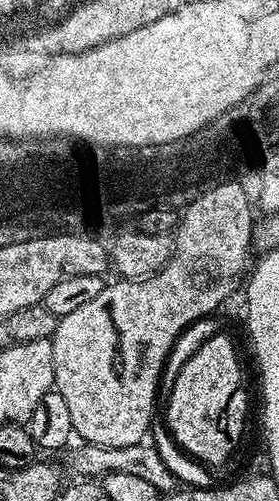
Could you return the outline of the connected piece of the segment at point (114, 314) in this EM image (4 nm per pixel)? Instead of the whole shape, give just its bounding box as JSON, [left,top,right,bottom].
[51,181,254,447]

